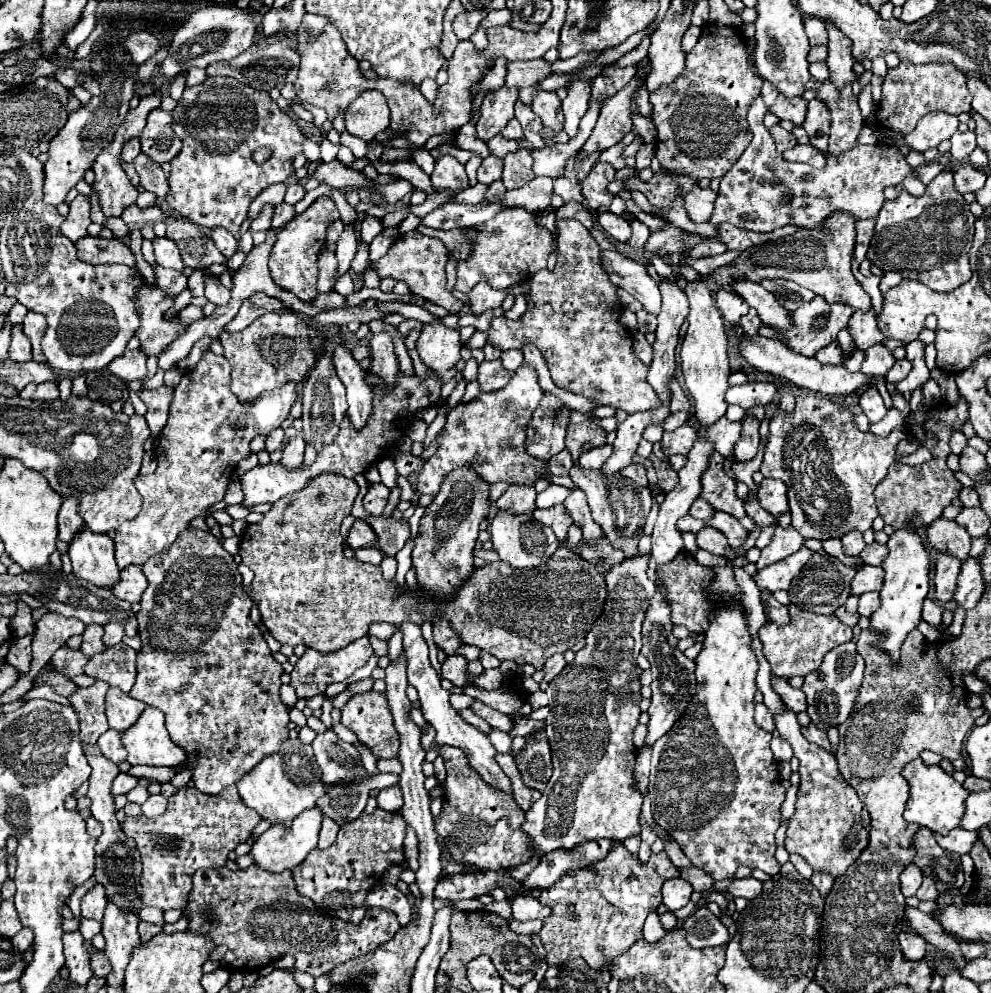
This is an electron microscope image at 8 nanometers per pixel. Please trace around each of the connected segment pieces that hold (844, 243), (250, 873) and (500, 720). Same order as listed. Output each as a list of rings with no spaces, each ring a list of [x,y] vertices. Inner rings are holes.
[[[836,211],[824,223],[824,227],[830,231],[800,229],[794,235],[784,237],[780,241],[770,241],[770,243],[762,243],[756,247],[748,247],[732,263],[718,267],[712,279],[716,281],[718,287],[726,287],[736,281],[760,283],[764,279],[790,279],[814,291],[816,295],[828,299],[830,303],[848,303],[850,307],[868,311],[870,297],[852,273],[852,253],[854,253],[854,243],[856,243],[854,223],[856,219],[852,215],[844,211]]]
[[[226,865],[218,869],[198,869],[192,877],[192,891],[184,913],[188,915],[190,933],[210,935],[216,945],[228,947],[220,963],[230,967],[230,971],[256,971],[282,955],[292,955],[296,969],[318,977],[348,959],[374,951],[400,929],[396,913],[382,907],[370,907],[370,915],[366,915],[366,921],[360,925],[322,915],[322,909],[312,899],[298,895],[292,871],[270,873],[254,865],[246,871],[234,871]],[[206,905],[214,905],[214,913],[218,915],[214,923],[202,919],[202,907]]]
[[[474,701],[472,711],[474,711],[476,715],[484,717],[494,729],[502,729],[502,731],[506,731],[506,733],[510,733],[510,731],[514,729],[514,721],[512,721],[508,715],[496,711],[494,707],[490,707],[490,705],[482,703],[482,701]]]

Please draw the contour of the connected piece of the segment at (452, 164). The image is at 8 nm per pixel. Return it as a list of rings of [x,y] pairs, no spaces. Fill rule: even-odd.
[[[444,155],[436,161],[436,167],[434,167],[434,173],[430,175],[432,179],[432,185],[434,189],[446,189],[446,191],[464,191],[470,187],[470,181],[468,181],[468,175],[464,171],[464,165],[450,157],[450,155]]]

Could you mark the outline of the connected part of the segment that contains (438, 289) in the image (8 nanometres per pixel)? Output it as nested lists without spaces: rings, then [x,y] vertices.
[[[408,231],[392,243],[392,247],[384,257],[380,257],[378,261],[372,261],[370,267],[378,273],[378,277],[392,277],[396,281],[406,281],[406,285],[410,287],[410,293],[416,293],[428,299],[430,303],[442,305],[450,313],[456,313],[460,311],[462,301],[446,291],[446,271],[444,271],[446,261],[448,261],[448,251],[440,239],[426,237],[418,231]]]

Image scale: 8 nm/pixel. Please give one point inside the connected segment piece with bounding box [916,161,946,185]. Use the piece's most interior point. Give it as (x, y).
(927, 172)

